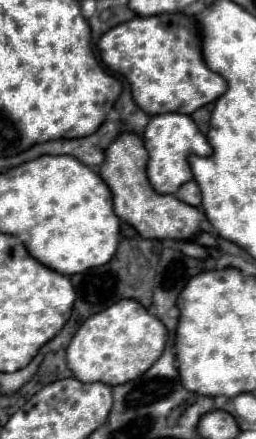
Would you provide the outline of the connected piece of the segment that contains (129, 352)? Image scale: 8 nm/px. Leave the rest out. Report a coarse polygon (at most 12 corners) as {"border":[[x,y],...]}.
{"border":[[136,300],[90,316],[66,360],[82,382],[126,384],[166,346]]}

